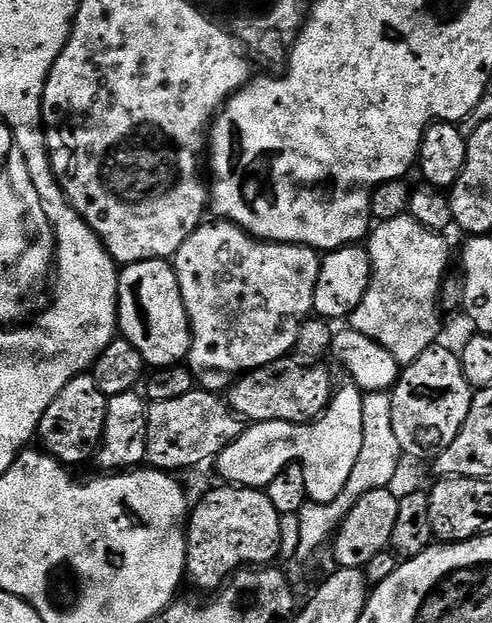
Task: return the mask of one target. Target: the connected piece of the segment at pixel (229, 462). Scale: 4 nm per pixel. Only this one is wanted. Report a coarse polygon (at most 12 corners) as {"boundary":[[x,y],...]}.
{"boundary":[[365,394],[323,417],[257,421],[216,457],[225,482],[267,490],[299,463],[311,500],[338,499],[362,455]]}

